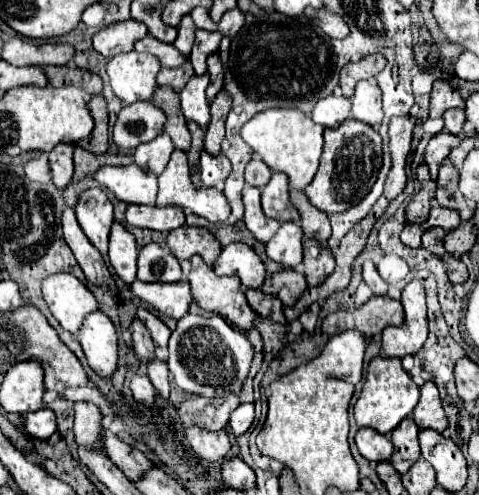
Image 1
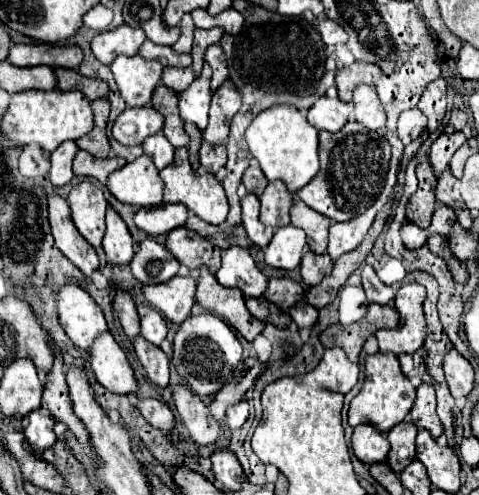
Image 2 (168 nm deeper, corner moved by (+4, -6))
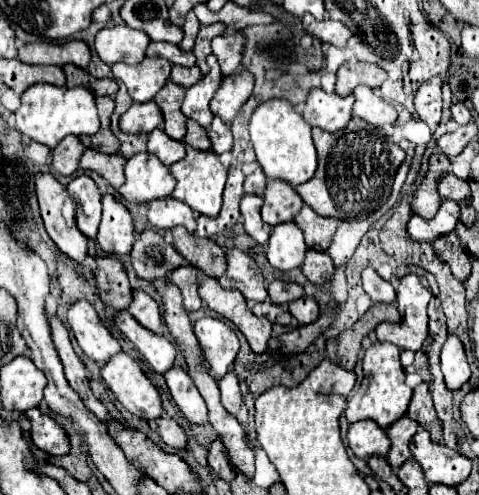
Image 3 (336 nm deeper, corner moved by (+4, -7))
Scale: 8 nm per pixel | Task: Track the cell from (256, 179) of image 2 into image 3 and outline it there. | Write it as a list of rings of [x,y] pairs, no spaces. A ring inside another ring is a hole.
[[[257,168],[251,176],[245,178],[245,192],[247,192],[247,194],[259,194],[259,196],[263,196],[263,192],[265,192],[265,182],[267,182],[267,178],[265,178],[263,170]]]

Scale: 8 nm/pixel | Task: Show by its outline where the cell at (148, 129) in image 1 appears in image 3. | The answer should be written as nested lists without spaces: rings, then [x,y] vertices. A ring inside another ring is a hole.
[[[155,102],[131,104],[131,108],[121,116],[119,128],[125,134],[149,134],[163,124],[163,114]]]

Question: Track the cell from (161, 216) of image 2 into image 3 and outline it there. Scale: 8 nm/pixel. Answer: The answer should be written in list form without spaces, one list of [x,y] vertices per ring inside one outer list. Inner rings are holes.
[[[173,198],[153,200],[149,204],[147,218],[149,224],[153,224],[157,230],[171,230],[175,226],[185,226],[189,232],[195,232],[193,210],[187,204]]]

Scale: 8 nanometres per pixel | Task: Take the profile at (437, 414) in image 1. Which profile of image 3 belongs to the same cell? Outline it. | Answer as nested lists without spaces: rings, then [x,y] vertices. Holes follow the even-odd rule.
[[[421,382],[415,390],[413,390],[413,398],[411,398],[411,404],[409,404],[409,412],[407,416],[411,420],[417,420],[429,434],[431,434],[431,440],[433,442],[439,442],[441,436],[443,436],[443,430],[441,430],[441,422],[435,414],[435,408],[433,408],[433,400],[431,400],[431,392],[427,388],[425,382]]]

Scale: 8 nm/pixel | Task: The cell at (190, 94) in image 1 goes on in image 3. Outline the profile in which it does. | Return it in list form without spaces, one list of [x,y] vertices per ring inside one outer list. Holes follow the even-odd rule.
[[[213,54],[207,56],[207,66],[209,66],[209,74],[203,76],[191,88],[187,88],[185,100],[183,100],[183,106],[181,106],[181,112],[187,118],[193,118],[195,122],[199,122],[203,128],[207,128],[213,120],[213,114],[209,110],[209,102],[213,100],[221,80],[223,80],[217,58]]]

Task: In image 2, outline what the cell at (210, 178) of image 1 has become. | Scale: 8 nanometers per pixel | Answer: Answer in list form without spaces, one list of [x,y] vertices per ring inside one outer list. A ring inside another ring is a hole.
[[[203,143],[199,157],[201,157],[201,167],[209,173],[215,173],[219,167],[223,167],[227,163],[227,149],[225,149],[225,145]]]

